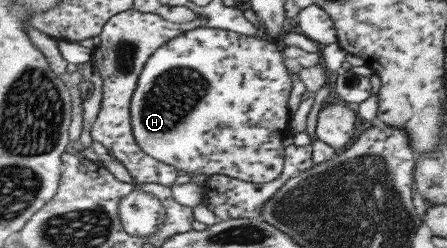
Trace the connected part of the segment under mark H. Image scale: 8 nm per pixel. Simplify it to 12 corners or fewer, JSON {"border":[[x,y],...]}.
{"border":[[201,26],[145,60],[134,142],[190,175],[283,167],[293,84],[264,37]]}

